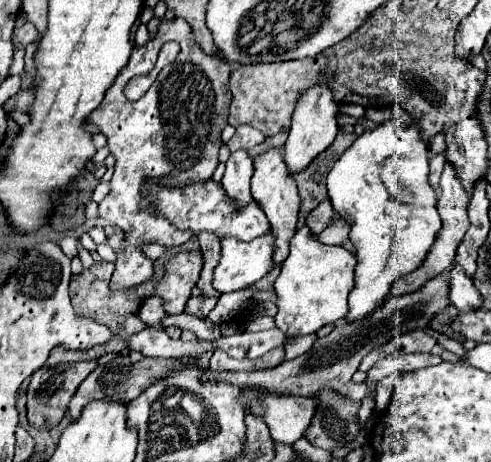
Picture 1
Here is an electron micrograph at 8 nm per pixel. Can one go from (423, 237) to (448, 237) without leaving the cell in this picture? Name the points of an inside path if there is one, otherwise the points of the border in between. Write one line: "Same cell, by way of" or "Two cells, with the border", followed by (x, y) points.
Two cells, with the border (390, 296), (390, 289), (395, 284), (396, 279), (412, 273), (423, 263), (436, 240), (437, 234), (443, 227), (442, 218), (437, 208), (438, 193)

